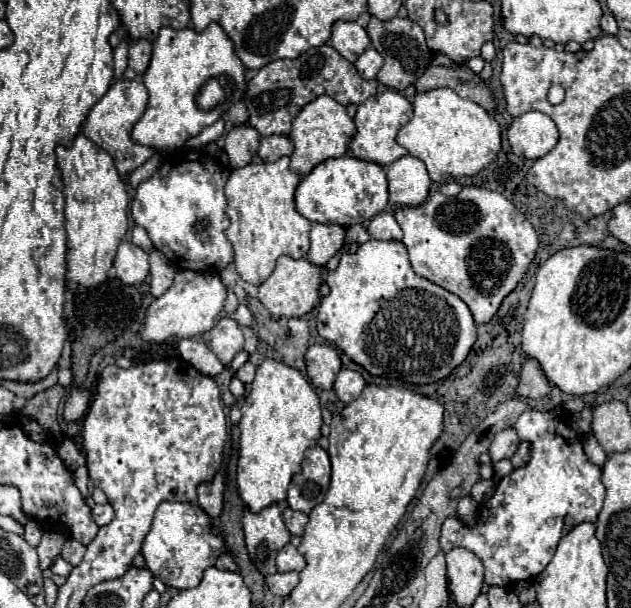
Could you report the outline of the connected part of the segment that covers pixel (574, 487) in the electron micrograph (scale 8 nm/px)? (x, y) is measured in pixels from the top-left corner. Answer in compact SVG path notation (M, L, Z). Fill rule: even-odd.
M558 408L548 412L526 410L514 424L514 430L522 440L530 442L532 446L530 462L522 468L516 468L512 474L500 480L494 496L486 504L482 504L480 518L474 526L466 526L458 518L450 516L444 520L440 536L442 552L450 552L452 548L468 548L484 564L486 570L484 582L488 586L502 586L502 588L510 588L516 582L532 582L552 560L562 536L566 536L574 526L582 522L594 522L598 518L606 494L606 488L600 482L600 468L588 462L578 436L566 422L560 420Z

